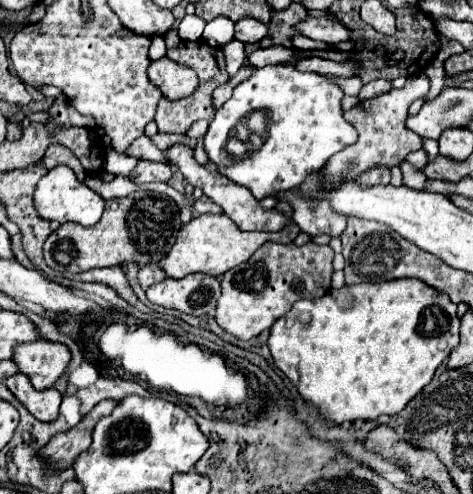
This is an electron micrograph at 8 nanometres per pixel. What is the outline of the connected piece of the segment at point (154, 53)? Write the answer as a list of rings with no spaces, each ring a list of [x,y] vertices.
[[[152,36],[152,46],[150,46],[150,60],[166,56],[166,44],[162,36]]]

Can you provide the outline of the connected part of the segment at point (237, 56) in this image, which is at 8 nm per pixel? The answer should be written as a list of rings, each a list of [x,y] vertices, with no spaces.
[[[230,40],[224,48],[224,56],[226,56],[226,70],[230,76],[234,76],[238,72],[238,68],[246,62],[246,52],[244,52],[244,44],[238,40]]]

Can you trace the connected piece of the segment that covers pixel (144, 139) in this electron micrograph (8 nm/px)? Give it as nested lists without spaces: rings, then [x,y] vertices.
[[[140,136],[140,138],[128,148],[126,156],[134,156],[134,158],[138,158],[138,160],[146,158],[146,160],[162,160],[162,162],[166,162],[162,150],[158,150],[158,148],[150,142],[148,136]]]

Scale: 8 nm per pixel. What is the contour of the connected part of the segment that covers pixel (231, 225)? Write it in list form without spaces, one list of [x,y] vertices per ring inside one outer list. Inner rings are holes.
[[[278,202],[276,206],[278,206],[280,214],[284,214],[288,218],[288,224],[280,232],[242,232],[240,228],[236,228],[236,222],[228,220],[228,216],[224,216],[224,214],[202,214],[202,216],[192,218],[188,224],[184,224],[180,228],[172,250],[160,262],[162,268],[172,278],[182,278],[182,276],[192,274],[192,272],[204,272],[204,274],[220,276],[226,270],[246,262],[264,242],[280,242],[280,244],[294,242],[294,238],[300,232],[298,224],[292,220],[294,208],[288,202]]]

